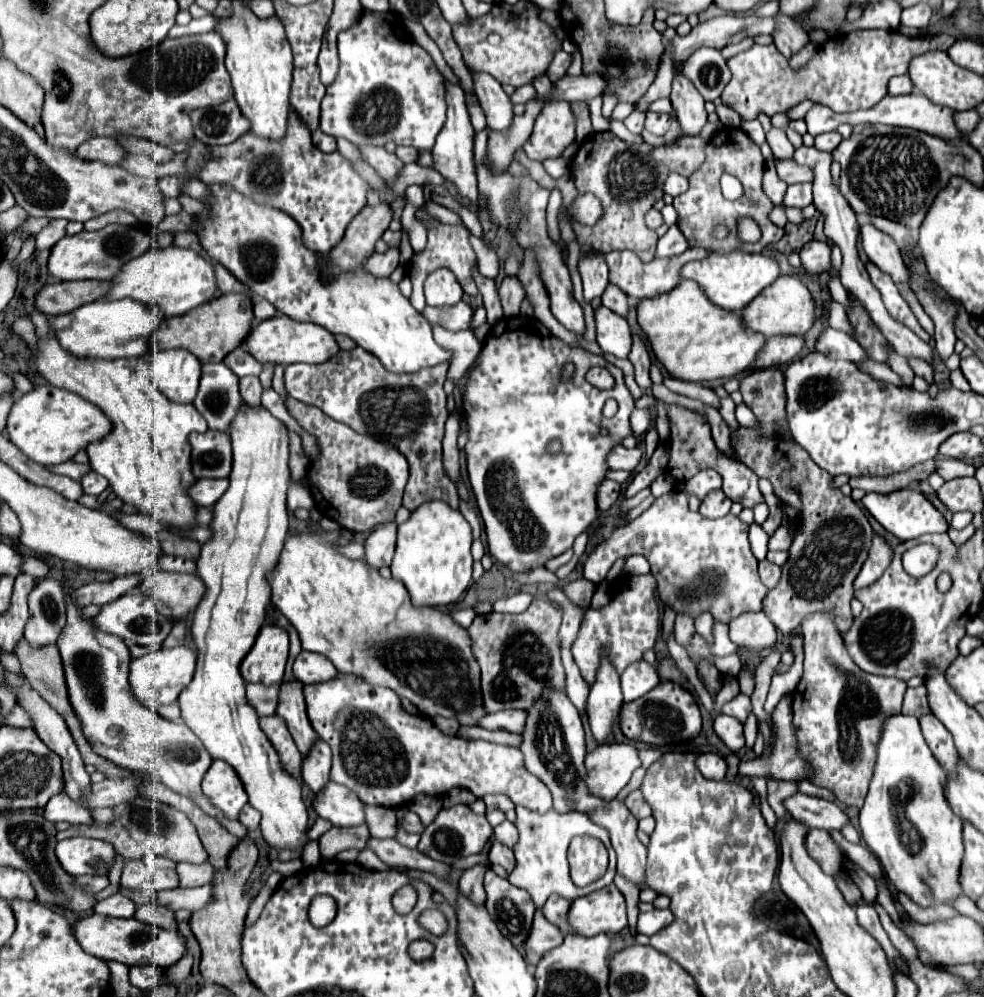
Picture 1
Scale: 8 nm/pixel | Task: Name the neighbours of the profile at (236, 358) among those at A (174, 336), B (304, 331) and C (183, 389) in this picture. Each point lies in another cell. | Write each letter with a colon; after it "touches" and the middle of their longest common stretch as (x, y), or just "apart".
A: touches (230, 351)
B: touches (252, 355)
C: apart

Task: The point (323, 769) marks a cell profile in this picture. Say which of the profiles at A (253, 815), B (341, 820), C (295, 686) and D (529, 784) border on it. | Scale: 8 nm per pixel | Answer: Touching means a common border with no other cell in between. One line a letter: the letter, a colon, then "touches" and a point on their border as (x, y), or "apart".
A: apart
B: touches (322, 787)
C: touches (310, 746)
D: touches (331, 754)

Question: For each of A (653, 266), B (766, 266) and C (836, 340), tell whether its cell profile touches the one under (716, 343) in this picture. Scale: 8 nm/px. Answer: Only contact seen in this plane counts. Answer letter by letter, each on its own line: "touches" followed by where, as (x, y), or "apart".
A: touches (659, 294)
B: touches (709, 298)
C: apart

